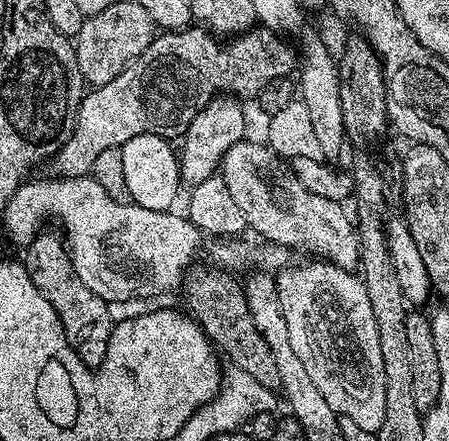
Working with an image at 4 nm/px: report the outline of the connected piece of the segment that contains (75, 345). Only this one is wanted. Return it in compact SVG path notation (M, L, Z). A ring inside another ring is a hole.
M38 234L33 243L28 245L29 252L23 257L25 269L29 271L31 282L55 306L61 319L63 330L69 339L69 345L79 354L79 358L90 368L98 368L107 354L107 342L113 333L114 322L108 314L106 301L99 299L94 292L78 278L73 269L74 259L67 251L66 245L53 236Z

